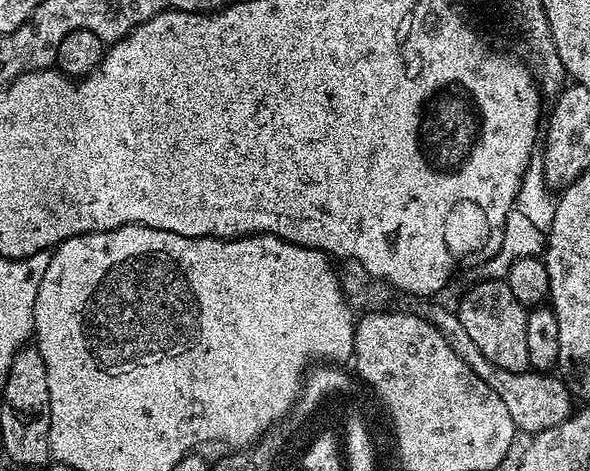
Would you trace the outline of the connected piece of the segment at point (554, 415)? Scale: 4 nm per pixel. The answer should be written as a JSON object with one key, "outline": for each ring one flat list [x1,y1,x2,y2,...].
{"outline":[[469,346,467,350,464,353,465,362,468,362,477,377,486,381,498,393,498,397,509,410,517,430,533,435,542,430,555,428,571,416,574,407,570,395,563,383,554,377,555,375,537,371,510,373,490,362,478,347]]}

